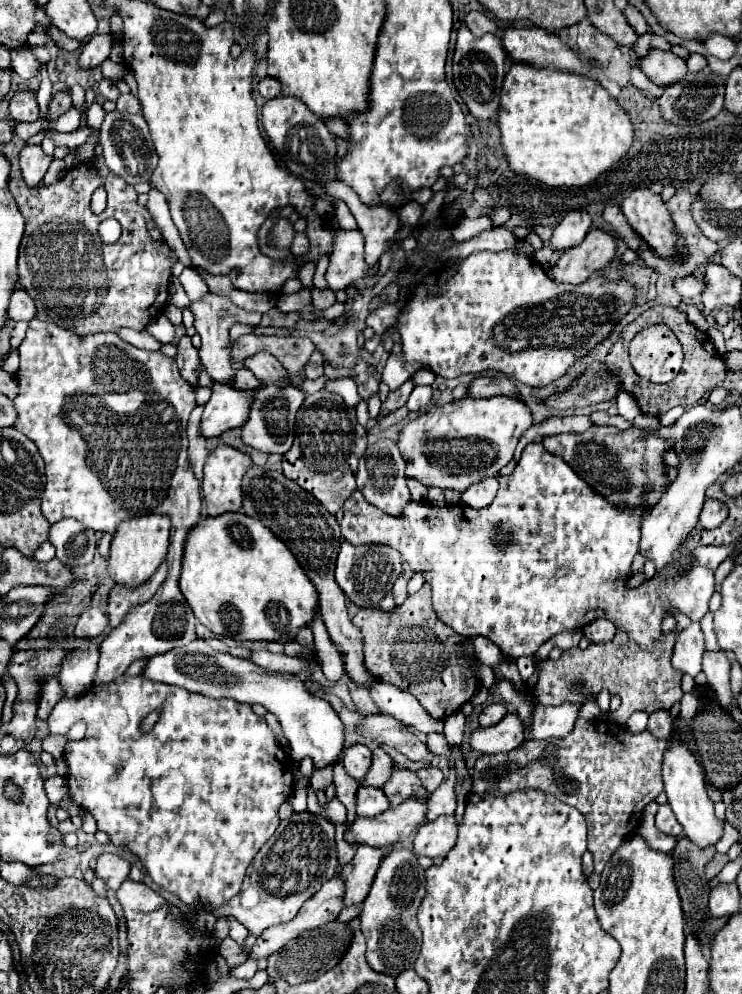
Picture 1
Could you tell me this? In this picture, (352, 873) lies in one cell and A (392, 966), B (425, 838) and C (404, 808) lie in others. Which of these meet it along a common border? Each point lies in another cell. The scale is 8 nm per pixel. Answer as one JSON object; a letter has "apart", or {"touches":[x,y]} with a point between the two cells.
{"A":{"touches":[375,875]},"B":"apart","C":{"touches":[376,847]}}

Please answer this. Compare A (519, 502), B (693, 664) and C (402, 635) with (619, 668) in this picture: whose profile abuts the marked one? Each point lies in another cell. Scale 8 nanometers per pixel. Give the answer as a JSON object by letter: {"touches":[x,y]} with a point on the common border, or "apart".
{"A":{"touches":[634,638]},"B":{"touches":[672,654]},"C":"apart"}

